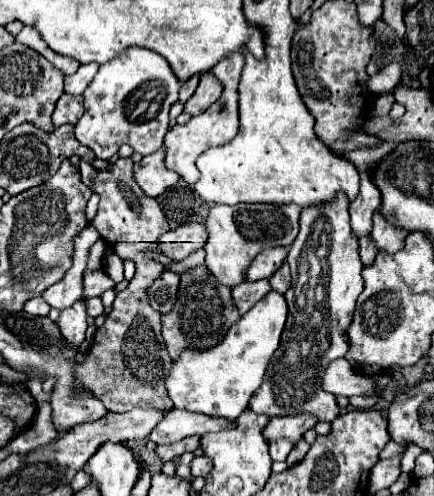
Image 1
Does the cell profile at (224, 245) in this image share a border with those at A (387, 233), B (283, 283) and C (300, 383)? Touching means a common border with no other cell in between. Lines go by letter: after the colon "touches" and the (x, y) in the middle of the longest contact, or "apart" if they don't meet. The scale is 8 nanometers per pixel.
A: apart
B: apart
C: touches (298, 228)

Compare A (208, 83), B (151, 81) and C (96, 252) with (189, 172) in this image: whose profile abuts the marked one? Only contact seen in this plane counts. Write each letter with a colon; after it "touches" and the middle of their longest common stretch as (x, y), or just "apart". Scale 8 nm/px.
A: touches (217, 98)
B: touches (163, 136)
C: apart

